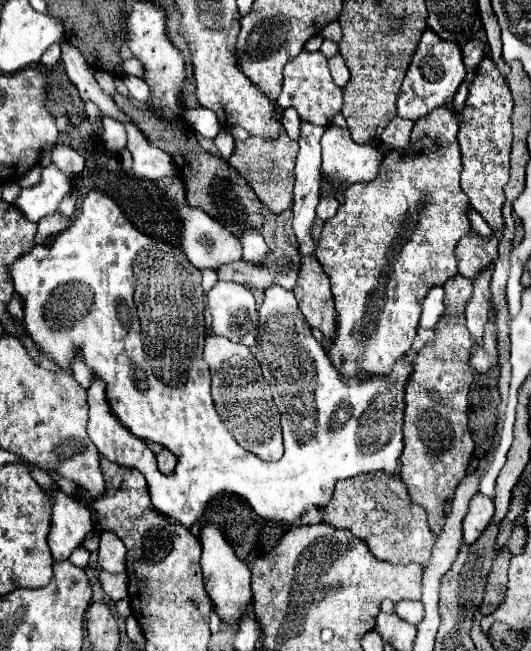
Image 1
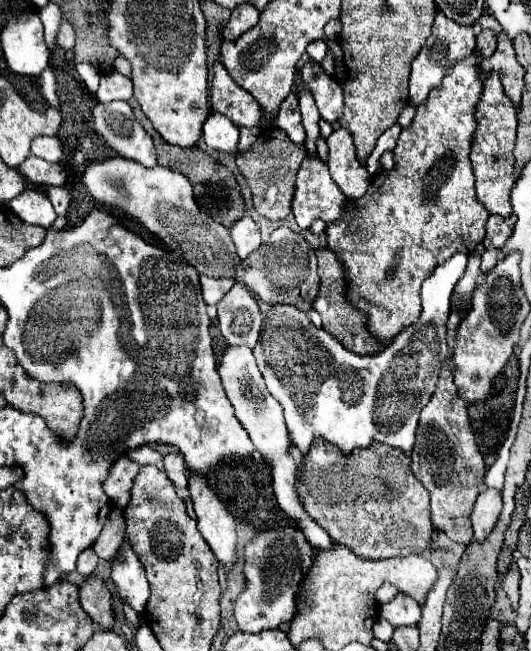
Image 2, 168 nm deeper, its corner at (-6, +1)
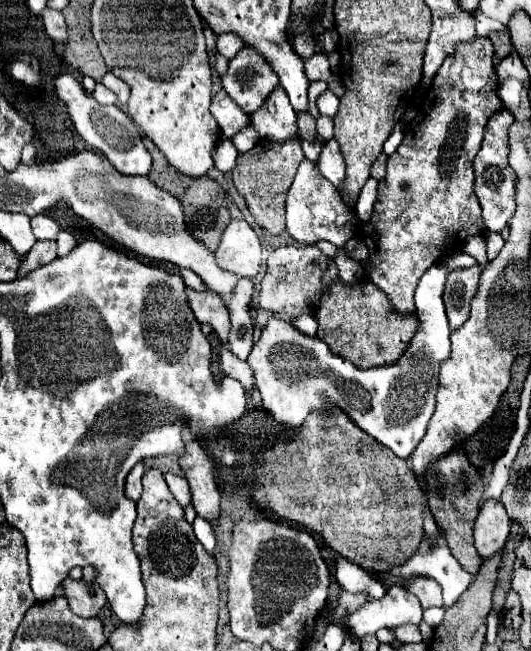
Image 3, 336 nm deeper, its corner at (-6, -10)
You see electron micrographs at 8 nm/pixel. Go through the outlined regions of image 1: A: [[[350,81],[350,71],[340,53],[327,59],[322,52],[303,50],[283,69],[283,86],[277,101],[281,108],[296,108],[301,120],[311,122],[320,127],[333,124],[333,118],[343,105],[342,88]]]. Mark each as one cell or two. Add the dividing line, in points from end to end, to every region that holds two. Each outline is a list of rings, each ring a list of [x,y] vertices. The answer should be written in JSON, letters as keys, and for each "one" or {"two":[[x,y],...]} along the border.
{"A":{"two":[[328,59],[327,68],[329,74],[333,82],[340,89]]}}

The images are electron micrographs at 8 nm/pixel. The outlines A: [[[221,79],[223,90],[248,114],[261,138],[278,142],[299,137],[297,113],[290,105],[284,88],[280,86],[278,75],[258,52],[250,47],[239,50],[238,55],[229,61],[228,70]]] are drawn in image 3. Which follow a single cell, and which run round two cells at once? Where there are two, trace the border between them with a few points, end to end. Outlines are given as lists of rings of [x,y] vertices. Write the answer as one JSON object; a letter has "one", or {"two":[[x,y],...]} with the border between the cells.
{"A":{"two":[[279,85],[264,101],[249,116]]}}

